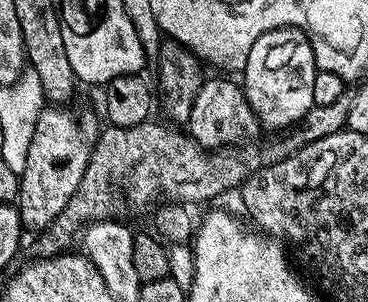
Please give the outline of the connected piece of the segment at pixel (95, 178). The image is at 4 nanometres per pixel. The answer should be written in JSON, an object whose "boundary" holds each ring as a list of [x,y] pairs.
{"boundary":[[[346,91],[338,103],[330,103],[326,107],[313,105],[306,115],[302,115],[302,119],[283,130],[282,135],[268,135],[265,141],[230,145],[227,149],[215,151],[202,148],[187,132],[175,133],[167,129],[172,128],[167,124],[159,125],[156,119],[143,121],[134,127],[108,125],[101,128],[92,147],[86,175],[82,175],[82,183],[78,183],[78,191],[74,191],[70,203],[66,203],[62,215],[58,215],[54,224],[37,236],[40,237],[36,241],[36,249],[40,252],[37,254],[41,258],[57,256],[67,246],[64,244],[75,229],[83,230],[89,223],[107,218],[116,201],[116,176],[119,173],[128,173],[131,180],[128,201],[132,205],[212,201],[227,189],[239,190],[251,173],[294,155],[318,139],[326,139],[326,135],[341,132],[347,126],[351,102],[352,93]]]}

